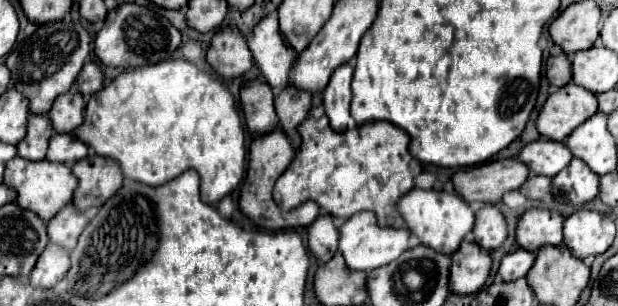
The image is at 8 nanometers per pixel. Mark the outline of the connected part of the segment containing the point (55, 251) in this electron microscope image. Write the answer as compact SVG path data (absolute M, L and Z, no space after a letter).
M48 244L30 274L30 282L38 288L54 288L70 270L70 252L58 244Z

